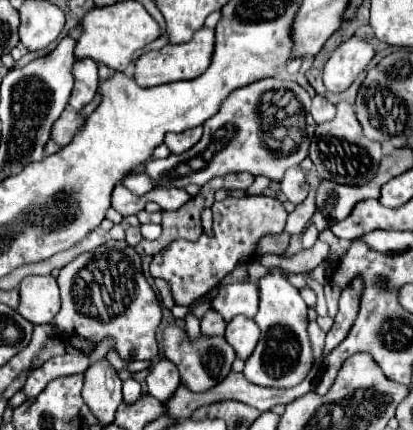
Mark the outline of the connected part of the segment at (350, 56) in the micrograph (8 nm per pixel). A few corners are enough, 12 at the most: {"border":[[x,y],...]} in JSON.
{"border":[[349,38],[325,64],[325,88],[345,92],[375,52]]}

